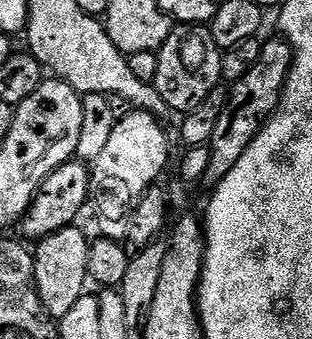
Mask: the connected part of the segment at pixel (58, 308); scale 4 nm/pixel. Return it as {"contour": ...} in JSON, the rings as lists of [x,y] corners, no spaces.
{"contour":[[[69,226],[50,234],[45,240],[35,245],[32,261],[34,262],[34,274],[36,275],[36,289],[40,295],[40,301],[53,321],[59,322],[70,306],[78,302],[86,294],[84,287],[89,287],[88,263],[90,262],[90,250],[88,245],[90,236],[80,229],[80,226]]]}

